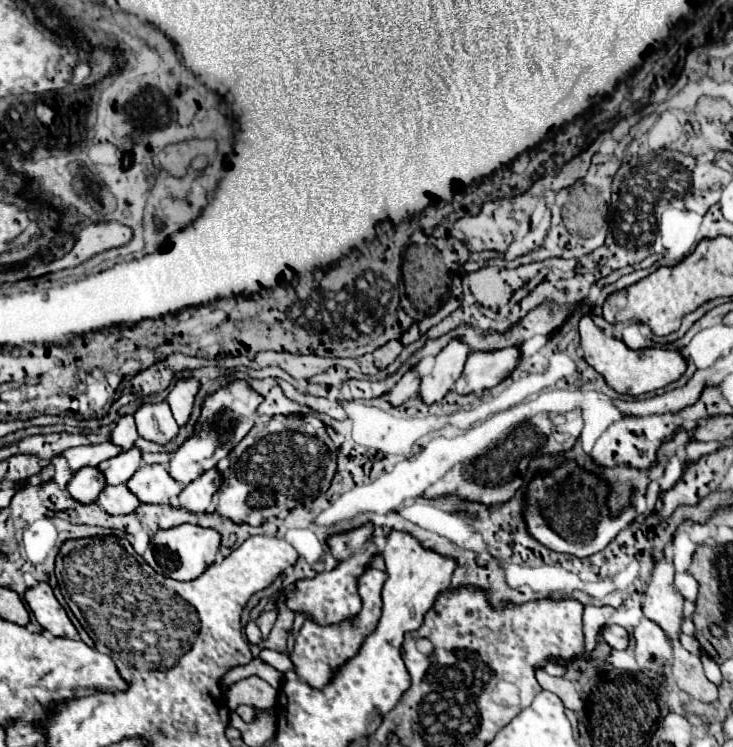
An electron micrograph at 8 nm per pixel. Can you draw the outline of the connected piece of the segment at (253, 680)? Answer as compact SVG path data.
M249 676L245 680L235 682L229 694L231 708L237 708L239 704L249 704L267 710L273 708L275 700L277 700L277 690L273 690L273 686L259 676Z

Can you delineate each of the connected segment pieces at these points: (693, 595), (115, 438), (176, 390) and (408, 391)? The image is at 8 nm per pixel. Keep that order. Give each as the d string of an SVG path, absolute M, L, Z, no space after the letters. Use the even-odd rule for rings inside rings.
M689 572L675 574L675 586L685 600L691 600L691 602L697 600L697 580Z
M123 416L117 422L117 426L115 426L113 434L111 434L111 442L115 446L119 446L121 452L127 452L127 450L131 450L135 446L135 440L137 440L135 420L133 420L133 416Z
M191 378L191 380L179 380L171 388L167 402L169 402L169 406L173 410L173 416L175 416L175 420L177 420L179 426L185 426L189 422L197 392L199 392L199 382L195 378Z
M407 372L397 384L395 388L389 392L389 402L391 406L401 406L403 402L407 402L409 398L417 396L417 388L419 388L419 376L415 372Z

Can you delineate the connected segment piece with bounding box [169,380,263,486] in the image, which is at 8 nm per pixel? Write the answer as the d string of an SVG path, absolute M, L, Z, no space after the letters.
M235 380L233 384L221 388L213 396L205 400L201 418L197 422L197 434L191 436L171 458L171 468L169 474L181 484L187 486L195 478L199 478L203 472L211 470L217 466L221 458L225 458L243 438L245 434L253 428L253 422L257 418L257 406L263 402L261 396L257 396L247 382Z

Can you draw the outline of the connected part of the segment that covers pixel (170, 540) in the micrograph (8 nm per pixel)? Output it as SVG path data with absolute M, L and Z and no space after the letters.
M181 524L171 530L157 532L155 538L151 540L149 550L143 554L143 558L157 574L163 574L179 582L189 582L199 578L215 562L219 552L219 542L221 542L221 536L217 536L217 532L213 532L211 528Z

